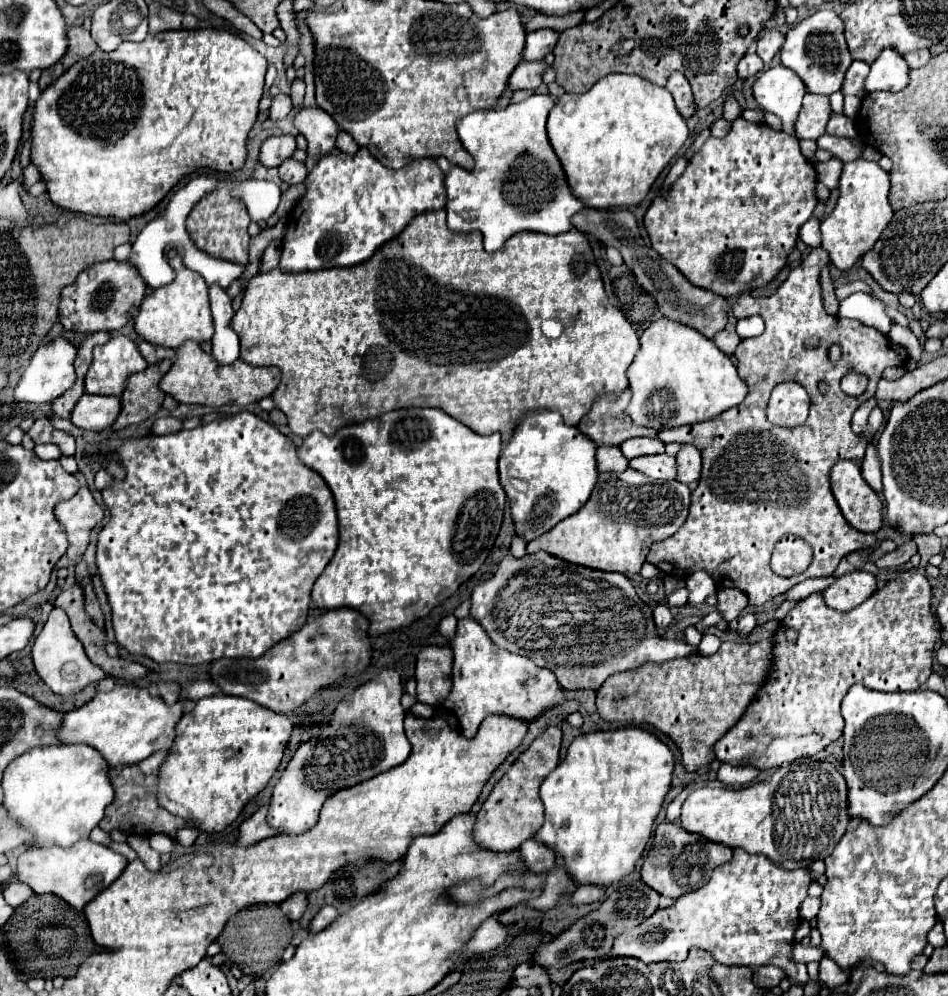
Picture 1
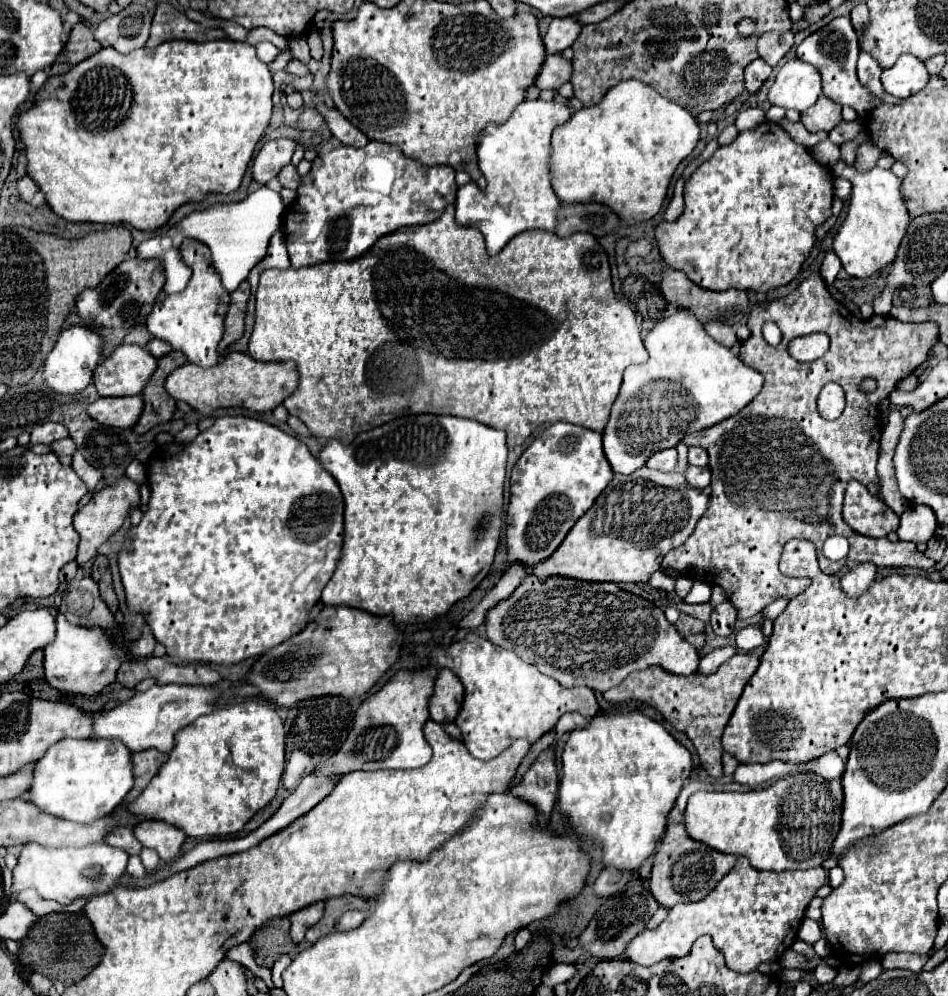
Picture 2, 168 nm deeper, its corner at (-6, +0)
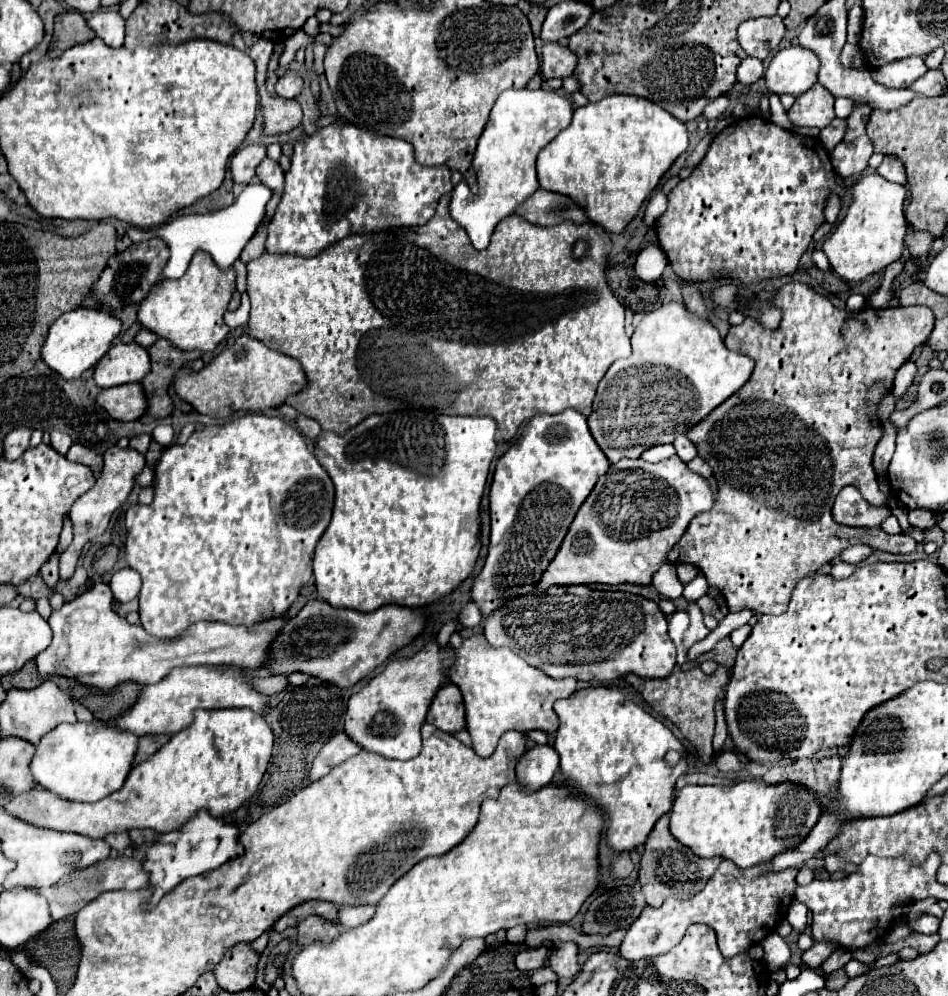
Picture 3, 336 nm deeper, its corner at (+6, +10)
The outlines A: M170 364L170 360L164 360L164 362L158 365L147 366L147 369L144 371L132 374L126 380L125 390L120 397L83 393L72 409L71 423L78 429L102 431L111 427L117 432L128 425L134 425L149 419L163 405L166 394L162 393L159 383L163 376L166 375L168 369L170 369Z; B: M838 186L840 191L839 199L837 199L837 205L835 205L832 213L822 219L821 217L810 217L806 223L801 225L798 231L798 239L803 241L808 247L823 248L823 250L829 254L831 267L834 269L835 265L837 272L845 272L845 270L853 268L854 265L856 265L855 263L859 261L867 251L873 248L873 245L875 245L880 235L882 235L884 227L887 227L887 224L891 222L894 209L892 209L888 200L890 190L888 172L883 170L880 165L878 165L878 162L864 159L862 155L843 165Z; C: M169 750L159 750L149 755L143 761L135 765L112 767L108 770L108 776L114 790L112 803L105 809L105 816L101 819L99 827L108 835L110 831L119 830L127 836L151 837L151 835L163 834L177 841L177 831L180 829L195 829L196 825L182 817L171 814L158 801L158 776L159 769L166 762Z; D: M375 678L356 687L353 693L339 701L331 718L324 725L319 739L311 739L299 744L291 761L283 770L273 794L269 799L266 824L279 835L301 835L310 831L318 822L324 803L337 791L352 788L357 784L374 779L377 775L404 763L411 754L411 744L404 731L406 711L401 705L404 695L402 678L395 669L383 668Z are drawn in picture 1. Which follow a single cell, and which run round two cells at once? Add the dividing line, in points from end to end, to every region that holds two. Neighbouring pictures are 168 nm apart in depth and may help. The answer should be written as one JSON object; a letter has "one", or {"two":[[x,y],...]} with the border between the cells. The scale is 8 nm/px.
{"A":{"two":[[120,397],[119,412],[111,426]]},"B":{"two":[[822,219],[819,223],[820,246]]},"C":"one","D":"one"}

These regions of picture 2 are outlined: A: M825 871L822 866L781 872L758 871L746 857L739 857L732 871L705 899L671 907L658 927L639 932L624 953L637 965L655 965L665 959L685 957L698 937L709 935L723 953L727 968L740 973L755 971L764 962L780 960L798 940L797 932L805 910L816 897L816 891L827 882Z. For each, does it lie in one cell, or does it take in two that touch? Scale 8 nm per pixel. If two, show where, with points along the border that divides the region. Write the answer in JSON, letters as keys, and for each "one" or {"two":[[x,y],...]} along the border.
{"A":"one"}

